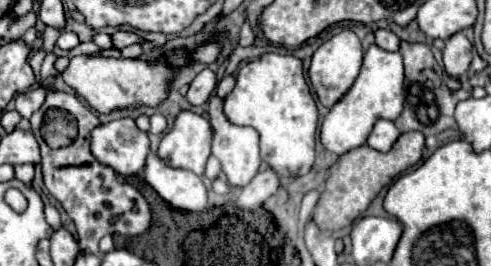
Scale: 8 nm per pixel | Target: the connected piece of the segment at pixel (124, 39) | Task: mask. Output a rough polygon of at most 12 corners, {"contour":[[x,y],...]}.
{"contour":[[135,32],[111,34],[113,48],[123,50],[129,44],[141,42]]}

